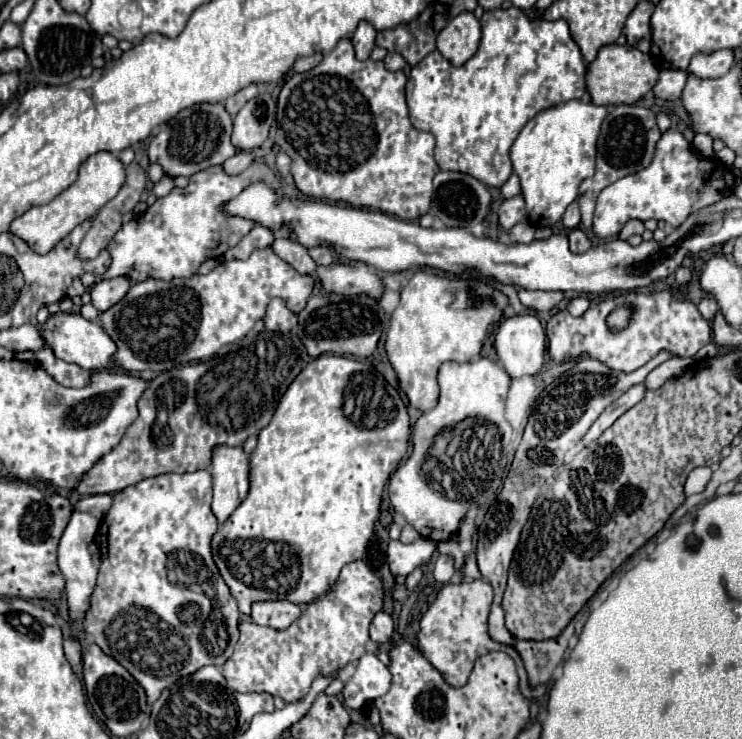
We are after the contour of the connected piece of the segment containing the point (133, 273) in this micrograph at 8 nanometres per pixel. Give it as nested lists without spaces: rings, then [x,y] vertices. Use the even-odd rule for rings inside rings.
[[[254,161],[244,173],[236,177],[226,175],[222,167],[208,167],[206,171],[192,175],[188,187],[174,187],[166,197],[156,199],[156,203],[148,207],[144,215],[134,217],[122,225],[108,245],[112,265],[102,277],[114,279],[124,275],[136,283],[146,281],[148,277],[162,281],[174,277],[192,277],[206,259],[220,259],[252,227],[256,227],[252,219],[226,215],[222,209],[230,199],[234,199],[234,195],[240,195],[240,191],[256,181],[280,191],[280,181],[276,179],[274,171],[260,161]]]

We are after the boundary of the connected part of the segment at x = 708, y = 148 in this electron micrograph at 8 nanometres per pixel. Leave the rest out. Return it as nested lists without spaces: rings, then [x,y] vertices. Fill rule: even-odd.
[[[701,133],[695,134],[692,142],[692,148],[703,157],[708,158],[713,155],[712,145],[713,139],[709,135]]]

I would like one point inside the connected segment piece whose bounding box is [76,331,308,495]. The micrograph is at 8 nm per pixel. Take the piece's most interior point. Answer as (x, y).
(183, 413)

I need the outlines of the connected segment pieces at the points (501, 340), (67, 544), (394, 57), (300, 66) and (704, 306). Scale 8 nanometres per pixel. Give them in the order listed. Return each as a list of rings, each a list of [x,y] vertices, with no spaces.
[[[514,315],[500,323],[494,349],[510,377],[536,375],[544,363],[546,333],[534,315]]]
[[[74,511],[72,519],[60,539],[60,547],[58,547],[58,567],[64,575],[66,581],[66,599],[68,599],[68,613],[70,619],[84,619],[88,605],[90,605],[90,595],[96,587],[96,575],[98,575],[98,565],[100,565],[100,555],[98,549],[94,545],[94,537],[98,531],[98,519],[92,517],[90,513],[80,513]]]
[[[388,53],[386,59],[384,59],[384,63],[386,63],[386,67],[390,71],[398,71],[398,69],[404,69],[408,65],[406,59],[402,55],[398,55],[398,53]]]
[[[314,53],[314,55],[308,55],[308,57],[298,57],[292,69],[294,69],[296,73],[306,73],[306,71],[310,71],[314,65],[318,65],[320,59],[322,59],[320,53]]]
[[[704,297],[704,299],[700,301],[698,309],[700,309],[700,315],[702,315],[706,321],[712,321],[712,319],[714,319],[714,315],[716,315],[716,311],[718,311],[716,301],[714,301],[712,297]]]

